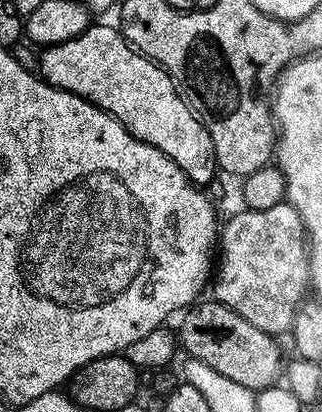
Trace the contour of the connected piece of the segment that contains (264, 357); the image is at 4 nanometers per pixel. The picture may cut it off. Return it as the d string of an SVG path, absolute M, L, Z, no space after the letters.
M202 302L196 303L182 315L184 318L177 332L182 351L188 357L205 362L221 376L254 392L276 385L285 372L285 359L277 344L278 339L219 302Z

